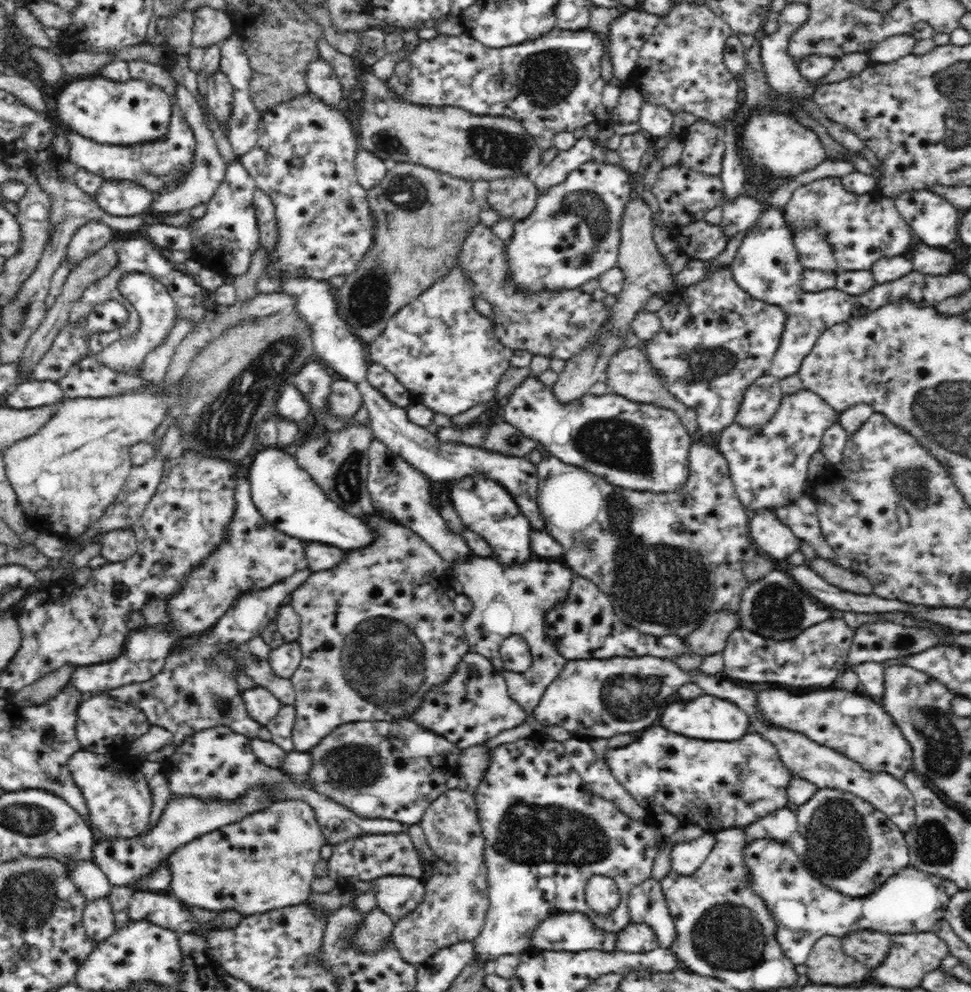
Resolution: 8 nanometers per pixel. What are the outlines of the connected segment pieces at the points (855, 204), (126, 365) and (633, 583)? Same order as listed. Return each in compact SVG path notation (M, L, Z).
M826 177L795 189L782 211L787 227L792 232L798 226L799 228L815 226L815 230L826 237L829 245L833 248L836 265L838 265L836 272L838 273L860 269L870 271L872 265L876 264L881 257L900 256L910 252L908 248L912 244L912 229L898 212L895 202L880 196L876 188L866 194L854 194L844 188L840 177Z
M128 272L117 283L120 294L132 303L139 314L139 331L133 335L122 337L118 342L106 346L104 350L100 350L96 354L91 354L90 357L118 374L126 374L140 368L146 355L167 340L168 332L178 319L178 308L163 284L149 274Z
M694 442L689 448L689 477L686 486L680 489L680 492L674 494L655 494L654 492L632 492L618 488L614 484L608 483L604 478L592 474L580 467L573 467L558 460L558 458L548 454L543 455L537 465L537 477L539 478L539 492L537 502L541 516L545 523L544 531L549 533L564 546L562 554L562 563L570 570L578 572L580 576L591 580L602 591L608 599L611 600L615 613L622 620L623 624L636 628L640 633L656 637L675 635L680 639L685 639L696 628L700 628L709 613L715 613L719 610L733 611L740 618L739 604L741 594L749 585L747 577L744 576L743 567L749 561L752 561L757 555L749 535L749 520L752 512L744 507L737 496L735 486L732 483L727 460L721 452L712 450L710 446Z

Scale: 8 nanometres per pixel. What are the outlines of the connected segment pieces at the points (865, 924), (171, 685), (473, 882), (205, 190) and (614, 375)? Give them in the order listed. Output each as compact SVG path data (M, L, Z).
M756 839L752 844L748 843L748 852L743 852L743 856L748 856L747 872L752 872L752 880L756 880L756 888L760 888L760 896L764 896L764 904L767 905L772 921L776 925L776 940L779 941L784 956L787 956L795 966L805 965L812 947L823 936L841 938L852 932L864 930L880 931L891 935L931 931L936 922L945 918L945 909L950 900L940 877L920 872L910 864L899 873L888 877L888 880L885 880L874 893L863 897L849 897L822 884L812 876L789 843L772 839Z
M301 569L268 588L241 595L231 610L221 616L206 634L180 639L168 654L162 674L158 673L143 683L124 685L118 690L106 689L97 694L108 695L142 709L151 725L165 728L173 734L175 745L182 744L188 736L214 727L228 727L249 739L255 739L261 726L248 716L240 696L237 678L247 674L245 666L237 661L233 652L250 639L261 636L266 626L275 622L277 610L287 603L292 592L310 575L310 569Z
M448 789L441 794L421 816L418 823L424 831L425 839L434 854L438 854L438 864L432 866L432 876L424 884L426 898L418 903L412 913L395 922L392 941L408 964L419 966L427 958L434 955L440 948L464 941L473 941L483 930L488 910L487 868L485 865L484 844L478 812L476 812L475 797L471 790Z
M183 85L178 86L176 97L176 102L189 122L200 148L195 154L193 167L186 174L185 181L179 183L179 187L174 187L172 191L157 194L155 201L149 206L147 212L159 214L160 217L180 212L187 213L190 208L194 208L200 203L207 203L214 196L220 184L222 184L227 171L227 164L224 163L222 156L218 152L214 137L212 137L212 133L207 127L207 119L202 113L201 105L198 104L196 98Z
M638 348L619 350L610 359L607 371L604 374L604 382L608 392L627 397L631 401L639 401L640 404L654 404L662 408L672 409L683 421L683 425L688 429L688 432L694 435L698 429L696 411L687 409L671 392L666 391L666 385L665 389L662 387L663 383L660 381L658 373L652 369L646 355L644 350L638 350Z

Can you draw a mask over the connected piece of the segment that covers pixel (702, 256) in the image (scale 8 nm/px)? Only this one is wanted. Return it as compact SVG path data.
M705 220L678 226L673 232L674 240L680 250L688 251L692 260L709 261L716 258L728 246L729 236L721 229L721 225L710 225Z

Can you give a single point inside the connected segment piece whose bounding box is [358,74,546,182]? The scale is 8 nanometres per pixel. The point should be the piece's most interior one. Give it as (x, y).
(451, 140)

